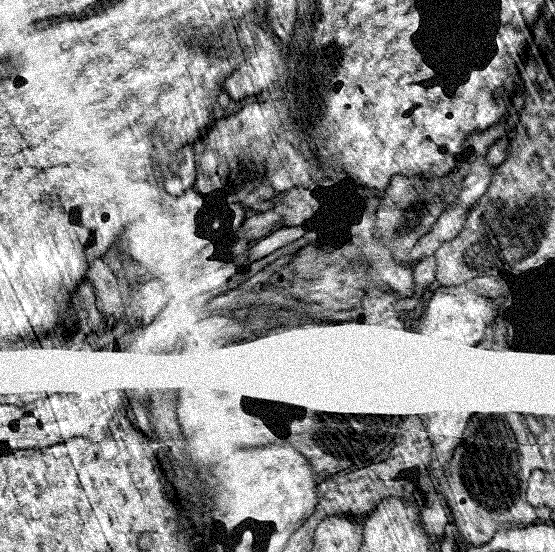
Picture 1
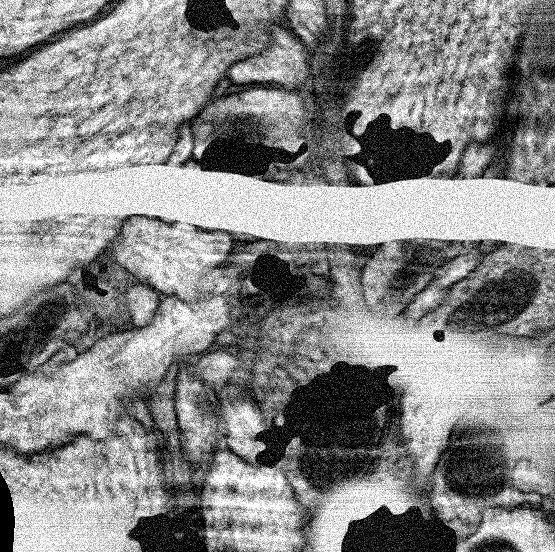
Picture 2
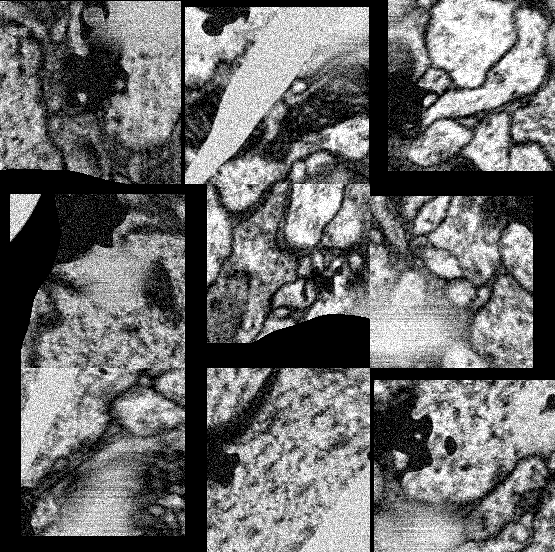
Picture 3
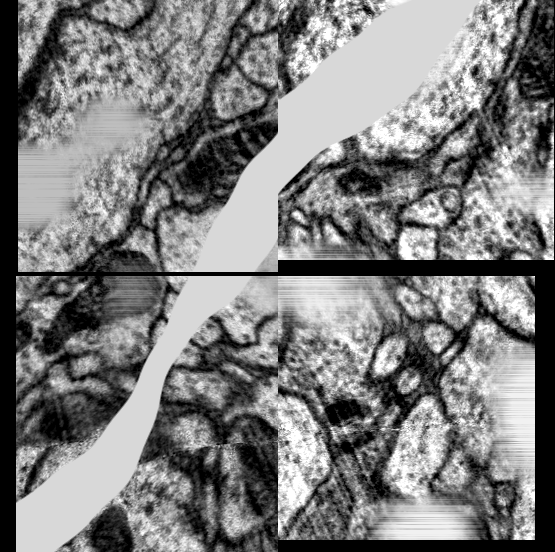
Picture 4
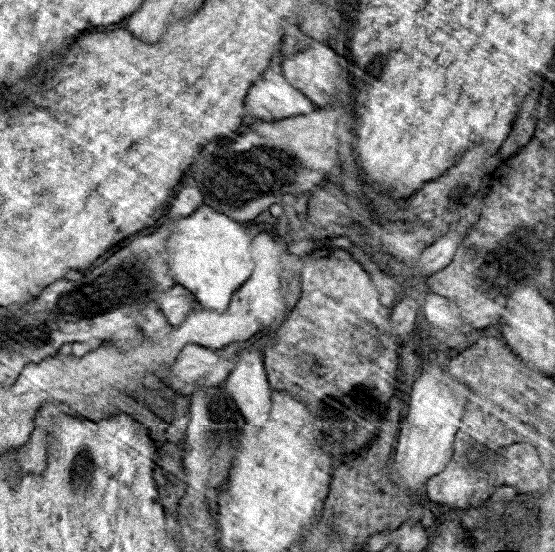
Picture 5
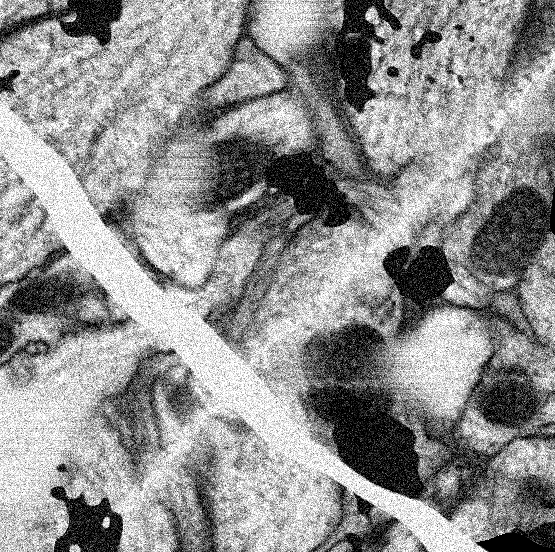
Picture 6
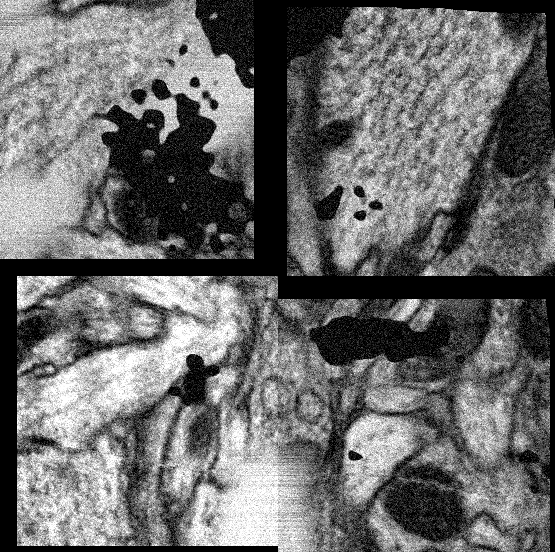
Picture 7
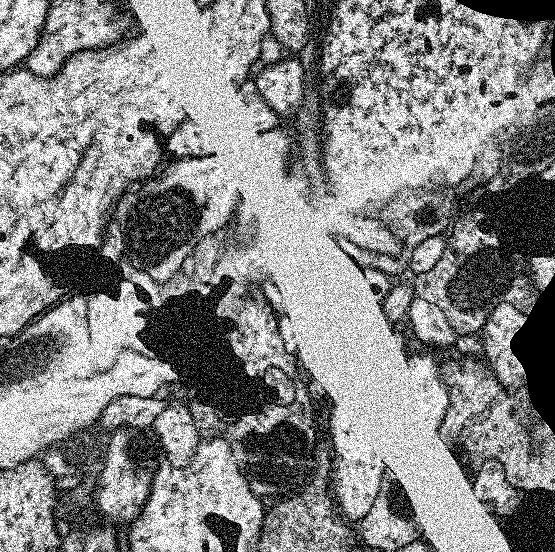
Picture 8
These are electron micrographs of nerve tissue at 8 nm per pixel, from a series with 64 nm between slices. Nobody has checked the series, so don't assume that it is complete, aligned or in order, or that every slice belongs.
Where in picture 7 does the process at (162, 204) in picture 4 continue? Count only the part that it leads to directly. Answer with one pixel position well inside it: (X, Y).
(96, 220)

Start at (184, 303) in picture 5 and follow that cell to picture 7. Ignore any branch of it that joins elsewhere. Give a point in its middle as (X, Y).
(144, 318)

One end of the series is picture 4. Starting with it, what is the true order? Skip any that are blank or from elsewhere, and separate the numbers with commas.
4, 3, 5, 8, 6, 7, 2, 1

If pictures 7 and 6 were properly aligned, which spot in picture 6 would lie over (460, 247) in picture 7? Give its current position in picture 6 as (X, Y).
(496, 161)

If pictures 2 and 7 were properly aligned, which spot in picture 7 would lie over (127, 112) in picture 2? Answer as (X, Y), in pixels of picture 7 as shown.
(38, 151)

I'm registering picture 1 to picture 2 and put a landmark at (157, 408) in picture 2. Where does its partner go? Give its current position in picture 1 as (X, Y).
(159, 419)

